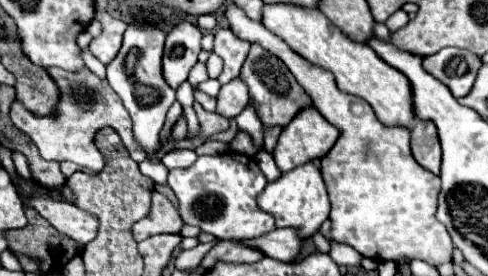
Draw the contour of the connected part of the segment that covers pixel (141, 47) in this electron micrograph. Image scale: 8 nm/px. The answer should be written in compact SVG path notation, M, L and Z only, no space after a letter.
M130 24L124 32L124 42L116 58L106 66L106 76L112 88L118 92L118 96L124 100L124 106L128 108L130 116L134 118L134 136L148 152L148 160L160 162L156 158L160 150L160 130L166 120L166 112L176 100L176 92L164 84L164 78L160 76L160 56L164 50L164 32L158 26L142 26L142 24Z

